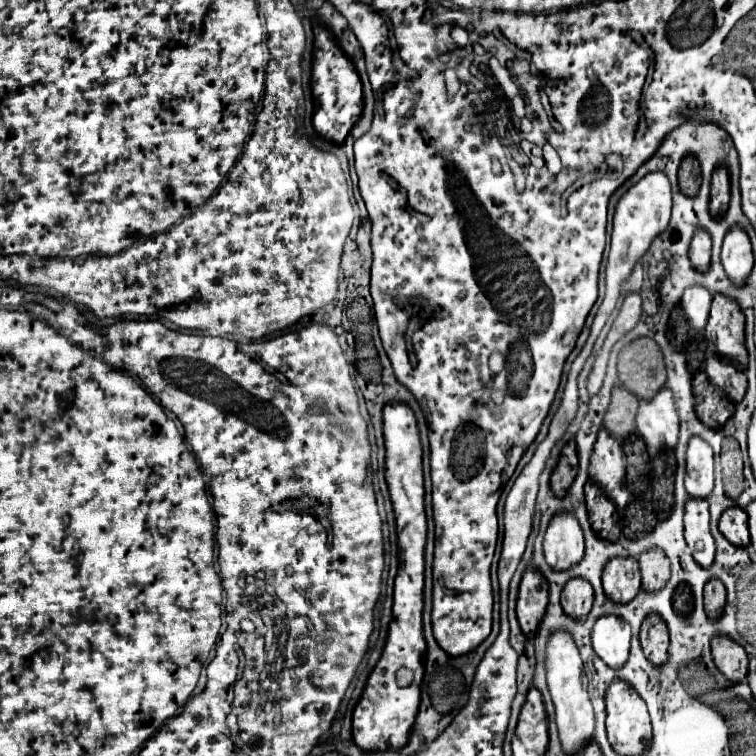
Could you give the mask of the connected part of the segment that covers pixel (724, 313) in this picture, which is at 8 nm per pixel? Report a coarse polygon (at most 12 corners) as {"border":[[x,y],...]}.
{"border":[[715,294],[705,338],[717,354],[747,366],[745,318]]}

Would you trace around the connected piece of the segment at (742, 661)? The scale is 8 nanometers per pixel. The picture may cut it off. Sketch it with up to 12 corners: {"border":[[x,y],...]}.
{"border":[[713,634],[713,660],[733,682],[747,676],[749,656],[727,634]]}

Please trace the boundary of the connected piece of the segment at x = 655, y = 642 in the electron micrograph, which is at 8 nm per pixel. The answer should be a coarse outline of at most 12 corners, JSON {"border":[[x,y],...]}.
{"border":[[659,614],[641,624],[641,646],[653,664],[667,658],[669,634]]}

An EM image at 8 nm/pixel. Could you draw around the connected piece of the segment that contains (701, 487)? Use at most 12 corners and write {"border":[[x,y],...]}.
{"border":[[701,436],[687,446],[685,488],[713,490],[713,450]]}

